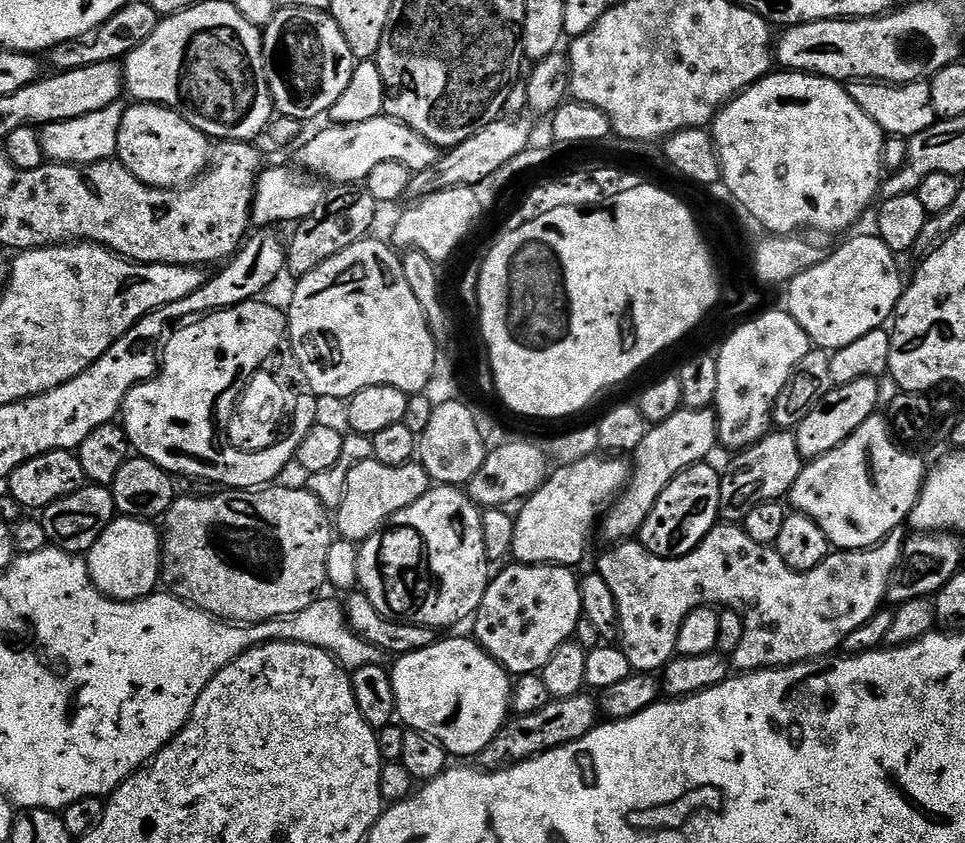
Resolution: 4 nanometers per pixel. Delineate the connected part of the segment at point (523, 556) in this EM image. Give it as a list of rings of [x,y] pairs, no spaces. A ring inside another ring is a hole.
[[[593,455],[586,457],[582,461],[574,462],[573,464],[566,464],[560,467],[557,467],[555,471],[549,475],[548,479],[545,480],[544,485],[541,486],[533,496],[529,496],[527,500],[523,501],[519,505],[520,513],[517,511],[515,513],[514,519],[516,525],[514,526],[514,542],[512,543],[512,556],[515,557],[517,561],[521,564],[559,564],[561,566],[576,566],[576,563],[584,556],[584,551],[588,548],[588,531],[593,531],[594,521],[611,505],[612,501],[628,487],[628,482],[630,479],[630,468],[627,463],[623,464],[623,459],[620,458],[604,458],[608,460],[599,460],[599,455]]]

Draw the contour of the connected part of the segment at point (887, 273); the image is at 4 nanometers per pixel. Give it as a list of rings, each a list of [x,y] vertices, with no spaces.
[[[871,235],[856,236],[853,240],[846,241],[837,252],[832,252],[829,256],[827,253],[818,266],[798,274],[786,285],[786,311],[794,318],[794,322],[798,322],[798,326],[817,349],[835,350],[850,346],[850,342],[858,342],[862,334],[870,334],[870,330],[884,328],[893,319],[902,291],[900,268],[896,265],[898,256],[890,250],[890,246],[886,246],[886,242],[880,240],[879,235]]]

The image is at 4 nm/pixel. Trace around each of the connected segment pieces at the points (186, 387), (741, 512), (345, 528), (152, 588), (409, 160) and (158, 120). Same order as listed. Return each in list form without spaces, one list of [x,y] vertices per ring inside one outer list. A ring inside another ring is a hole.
[[[257,298],[233,308],[225,308],[222,312],[214,312],[210,316],[201,316],[177,327],[167,337],[156,375],[131,388],[124,399],[122,427],[137,457],[154,462],[162,470],[177,477],[192,476],[193,481],[218,484],[228,490],[259,490],[279,481],[276,479],[283,474],[284,467],[288,464],[284,458],[289,460],[295,457],[302,438],[306,438],[306,434],[316,423],[315,414],[301,414],[294,419],[291,446],[283,447],[280,453],[237,455],[236,452],[223,450],[222,438],[218,438],[220,414],[227,409],[232,396],[236,395],[239,380],[257,366],[269,363],[271,356],[268,355],[279,346],[280,339],[285,339],[285,313],[281,309],[279,312],[272,304],[263,304],[264,302]]]
[[[772,430],[756,444],[743,449],[732,460],[733,468],[720,477],[720,520],[739,525],[754,506],[771,500],[783,501],[804,468],[795,435],[788,430]]]
[[[374,459],[360,460],[346,474],[346,490],[342,490],[342,506],[334,509],[334,532],[341,540],[357,546],[387,524],[390,517],[406,506],[414,506],[418,498],[428,493],[430,481],[426,470],[418,462],[402,466],[382,466]]]
[[[129,516],[113,518],[86,559],[92,586],[105,598],[121,602],[143,600],[157,591],[162,580],[162,536],[155,523]]]
[[[382,114],[378,118],[370,118],[370,122],[327,127],[322,129],[313,140],[305,139],[299,145],[301,148],[296,160],[301,164],[299,165],[301,169],[309,168],[304,170],[311,173],[313,177],[323,178],[329,185],[336,184],[332,186],[359,185],[356,183],[359,180],[360,183],[367,181],[370,170],[375,170],[382,162],[399,162],[412,173],[421,172],[426,170],[426,166],[434,166],[434,162],[438,162],[442,155],[441,149],[435,144],[429,143],[392,116]]]
[[[136,102],[131,106],[125,107],[122,126],[118,130],[116,156],[120,163],[134,174],[134,178],[152,188],[187,188],[209,167],[209,137],[161,104]]]

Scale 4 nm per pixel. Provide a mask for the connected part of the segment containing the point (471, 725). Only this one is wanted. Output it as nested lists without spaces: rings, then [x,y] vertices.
[[[460,636],[453,640],[440,638],[435,644],[399,657],[393,664],[396,665],[391,665],[390,675],[399,723],[405,729],[420,732],[441,744],[449,757],[479,757],[480,752],[490,746],[490,742],[510,719],[513,681],[509,673],[505,672],[475,639],[463,640]]]

